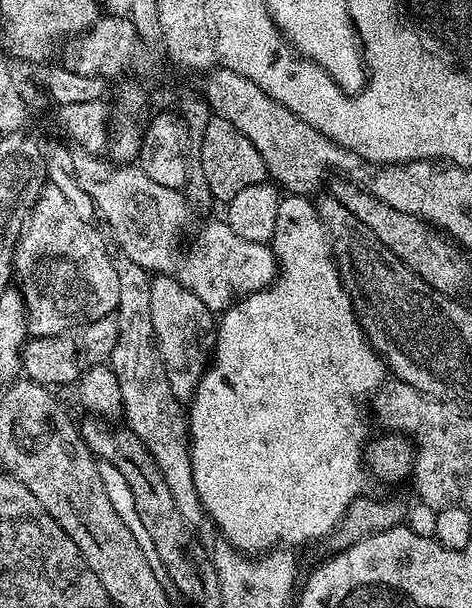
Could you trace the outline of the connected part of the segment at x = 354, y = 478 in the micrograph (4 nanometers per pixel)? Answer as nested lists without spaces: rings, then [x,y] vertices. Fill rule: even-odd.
[[[286,195],[278,202],[278,210],[276,211],[276,231],[274,232],[274,240],[272,248],[277,264],[280,266],[280,272],[275,276],[273,282],[261,289],[258,293],[253,293],[251,297],[244,297],[241,301],[230,306],[221,314],[220,324],[216,329],[216,344],[212,354],[212,360],[207,368],[206,374],[202,377],[202,381],[198,385],[198,392],[194,394],[188,405],[188,428],[190,431],[191,447],[190,458],[192,459],[192,471],[194,472],[195,481],[200,483],[200,492],[202,494],[202,508],[207,514],[214,516],[214,521],[227,533],[229,542],[244,551],[254,551],[250,549],[262,549],[265,545],[274,545],[278,541],[278,537],[283,537],[286,541],[298,545],[301,541],[314,541],[317,539],[325,539],[327,535],[334,530],[334,525],[344,515],[344,511],[349,505],[356,500],[357,497],[363,496],[366,485],[367,470],[364,468],[364,442],[367,440],[366,433],[362,430],[362,413],[358,410],[358,405],[354,402],[353,393],[360,393],[364,388],[372,385],[376,381],[376,377],[384,370],[384,361],[376,352],[373,345],[370,344],[366,332],[362,330],[362,324],[358,321],[357,315],[354,313],[354,305],[350,301],[350,296],[346,288],[342,286],[342,280],[338,274],[338,267],[334,264],[333,256],[330,252],[330,240],[326,237],[326,228],[322,226],[322,221],[318,217],[318,210],[313,200],[309,201],[306,197],[298,197],[302,195]]]

